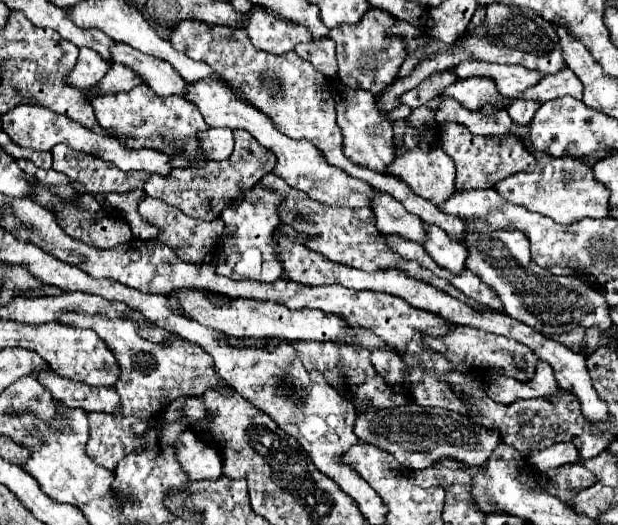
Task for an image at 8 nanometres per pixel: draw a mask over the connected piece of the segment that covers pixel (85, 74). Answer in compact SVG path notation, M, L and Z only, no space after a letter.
M87 47L79 49L79 59L73 67L73 71L65 77L65 83L69 87L77 87L77 89L87 89L93 87L109 69L109 63L105 63L101 59L101 55L93 53Z

